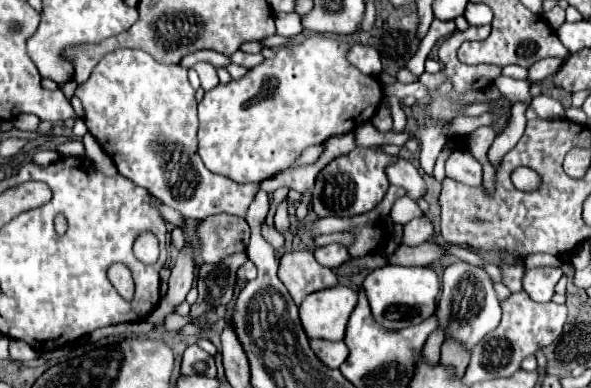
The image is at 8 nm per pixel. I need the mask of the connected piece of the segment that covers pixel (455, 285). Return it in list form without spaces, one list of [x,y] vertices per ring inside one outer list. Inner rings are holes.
[[[457,261],[449,265],[441,279],[441,301],[437,305],[435,317],[439,321],[439,329],[445,333],[445,339],[459,341],[469,353],[483,335],[493,331],[501,321],[501,305],[495,297],[491,277],[469,263]]]

